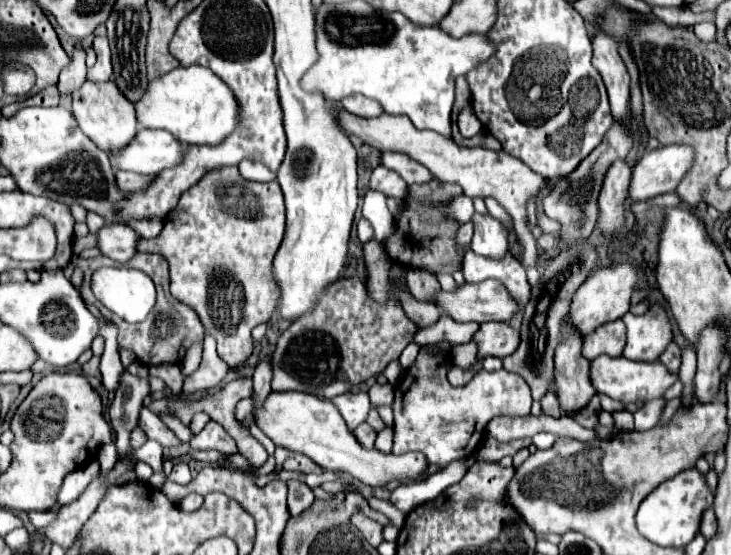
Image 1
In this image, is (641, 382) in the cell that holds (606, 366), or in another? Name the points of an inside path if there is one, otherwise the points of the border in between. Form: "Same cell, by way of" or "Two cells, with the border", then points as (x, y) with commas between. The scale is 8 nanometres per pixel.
Same cell, by way of (623, 380)

